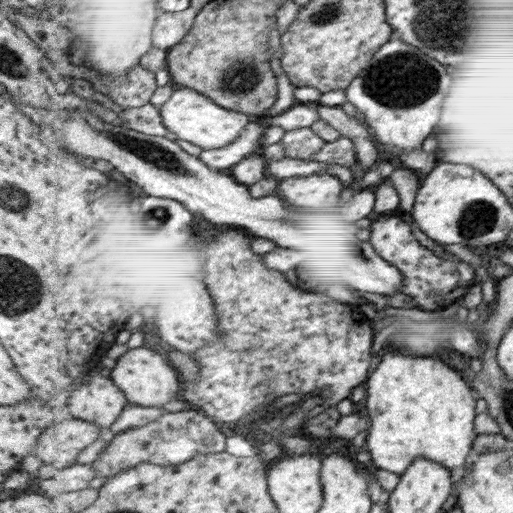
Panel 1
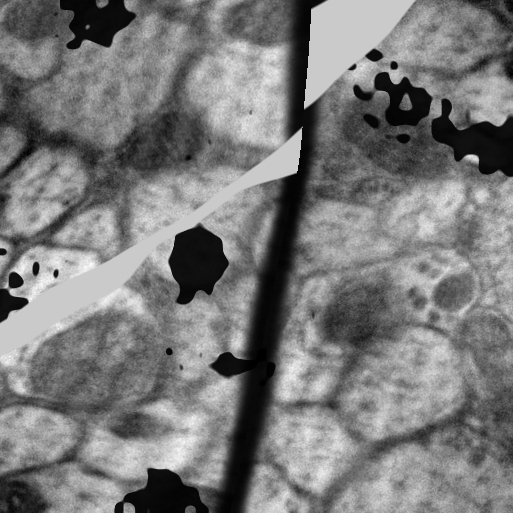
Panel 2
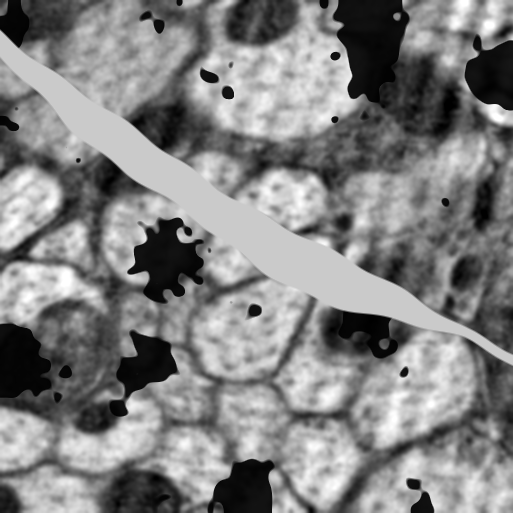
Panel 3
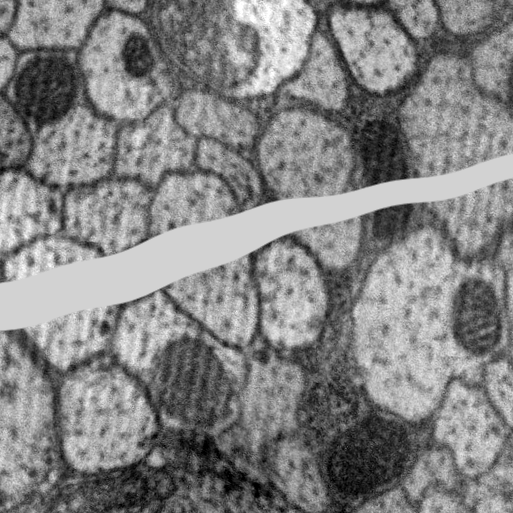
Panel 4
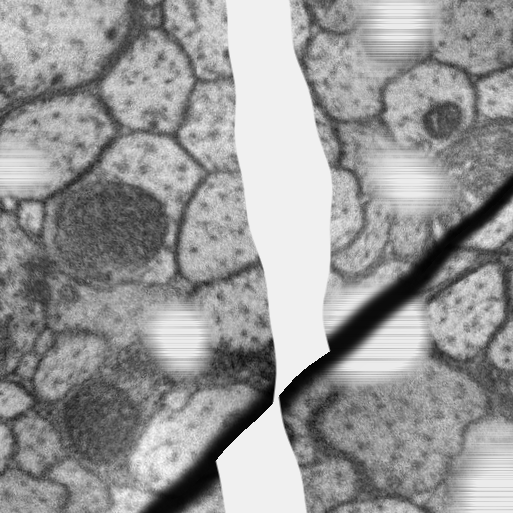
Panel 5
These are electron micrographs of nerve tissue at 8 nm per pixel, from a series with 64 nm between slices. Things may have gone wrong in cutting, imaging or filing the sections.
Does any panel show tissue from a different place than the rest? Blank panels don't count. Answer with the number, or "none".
1

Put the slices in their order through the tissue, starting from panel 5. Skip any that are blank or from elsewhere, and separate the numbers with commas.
5, 4, 3, 2

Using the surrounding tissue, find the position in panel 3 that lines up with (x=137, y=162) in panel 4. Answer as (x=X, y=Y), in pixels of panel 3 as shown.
(x=201, y=400)

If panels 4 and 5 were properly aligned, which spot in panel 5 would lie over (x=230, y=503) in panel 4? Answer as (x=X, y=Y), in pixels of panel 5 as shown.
(x=10, y=296)

